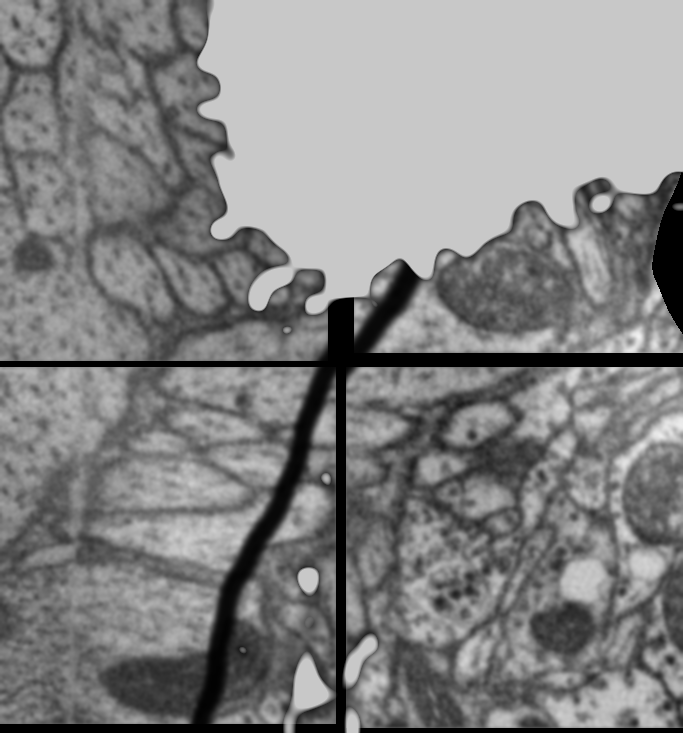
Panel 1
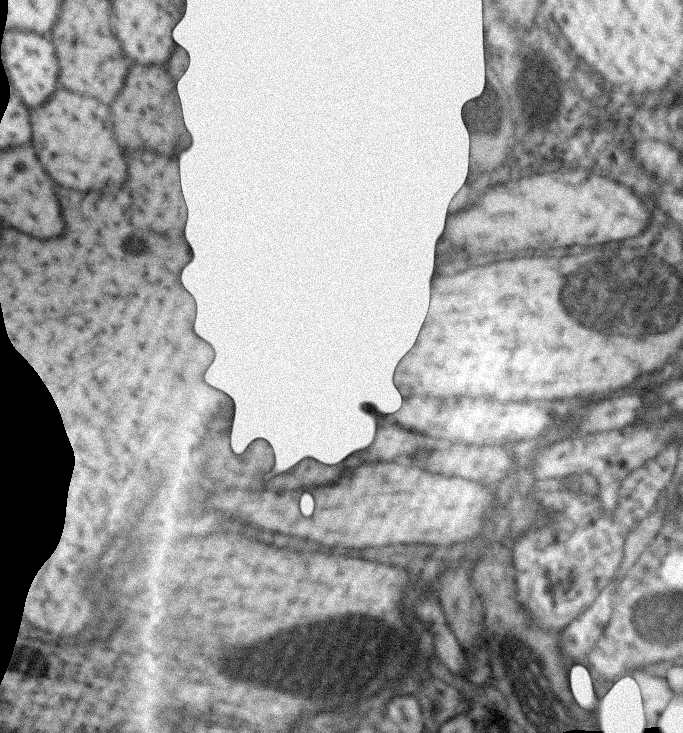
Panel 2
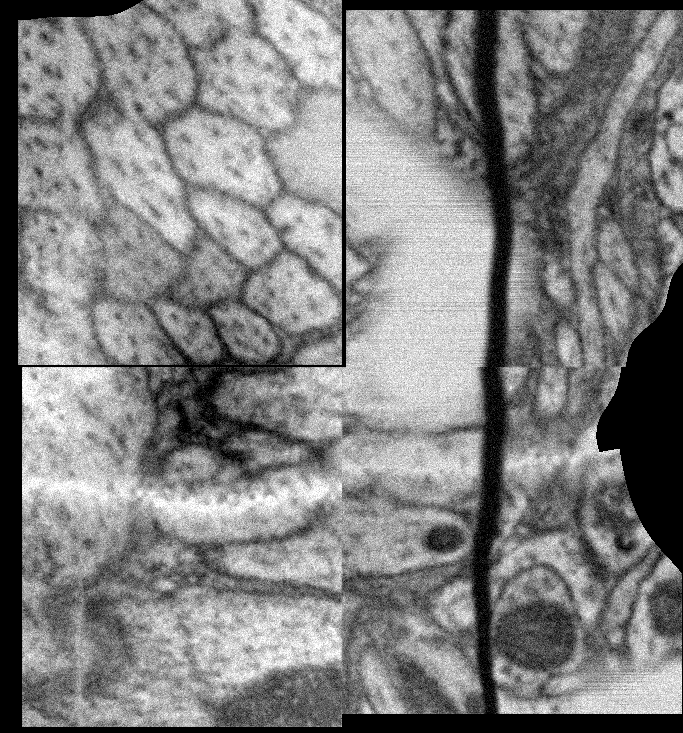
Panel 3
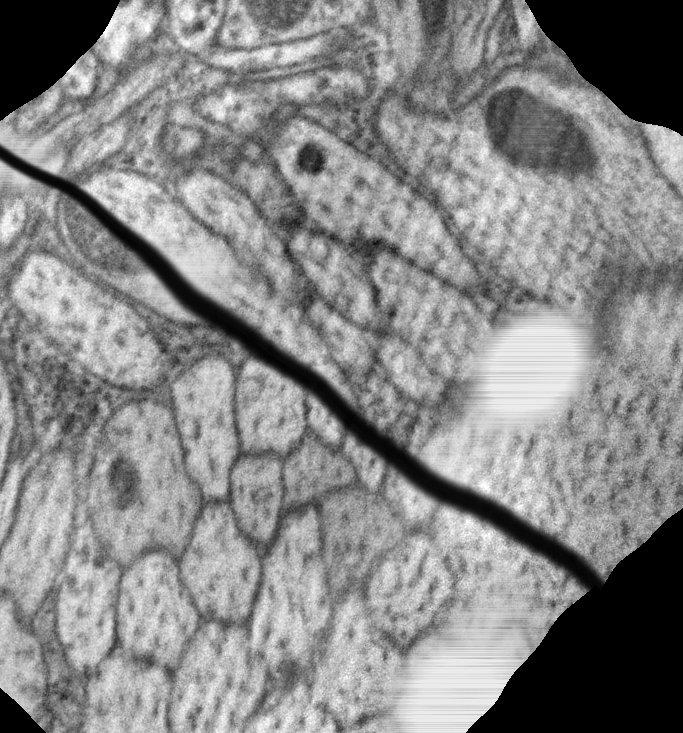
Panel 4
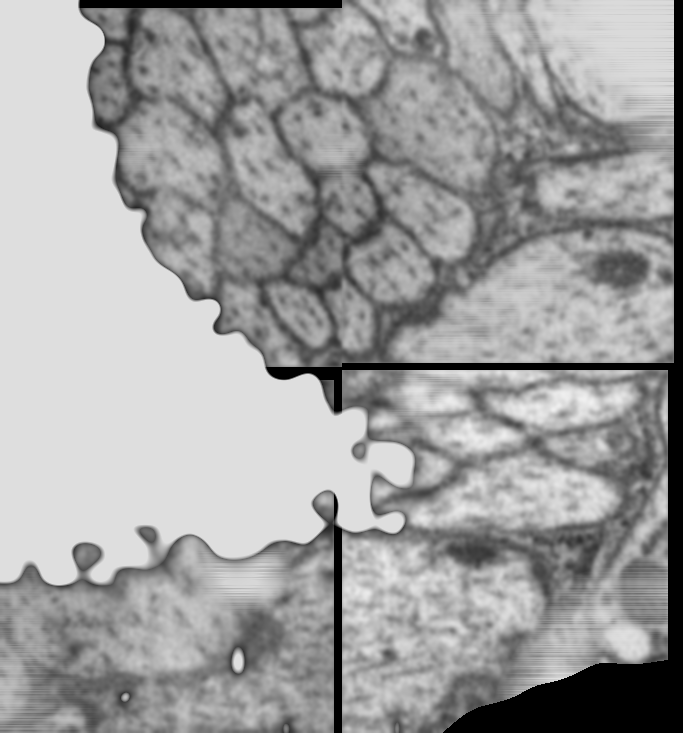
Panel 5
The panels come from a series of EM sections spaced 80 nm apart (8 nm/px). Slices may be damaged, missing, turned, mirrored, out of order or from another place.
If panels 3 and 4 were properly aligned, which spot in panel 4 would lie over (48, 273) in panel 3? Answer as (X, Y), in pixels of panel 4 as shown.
(427, 594)

